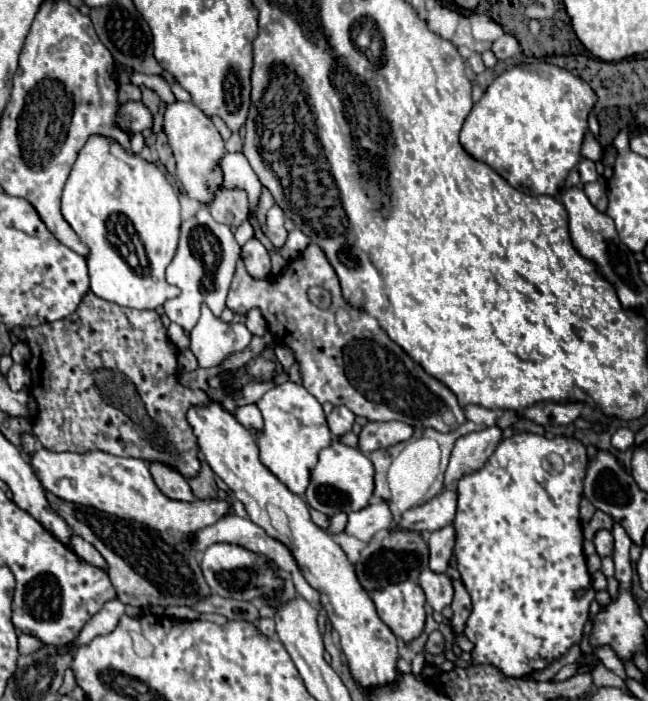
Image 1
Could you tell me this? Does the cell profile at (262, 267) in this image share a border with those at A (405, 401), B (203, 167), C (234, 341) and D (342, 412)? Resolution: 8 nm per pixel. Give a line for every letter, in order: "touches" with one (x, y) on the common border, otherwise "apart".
A: touches (250, 273)
B: apart
C: apart
D: apart

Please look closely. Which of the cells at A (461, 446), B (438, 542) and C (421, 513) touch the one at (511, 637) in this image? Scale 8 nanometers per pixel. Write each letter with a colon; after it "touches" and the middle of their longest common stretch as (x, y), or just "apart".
A: touches (482, 465)
B: touches (455, 537)
C: touches (456, 505)

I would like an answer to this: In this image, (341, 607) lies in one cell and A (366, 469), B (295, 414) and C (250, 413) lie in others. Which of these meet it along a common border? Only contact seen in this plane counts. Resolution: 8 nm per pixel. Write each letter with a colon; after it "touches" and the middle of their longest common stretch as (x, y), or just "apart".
A: touches (306, 502)
B: touches (271, 471)
C: touches (243, 425)

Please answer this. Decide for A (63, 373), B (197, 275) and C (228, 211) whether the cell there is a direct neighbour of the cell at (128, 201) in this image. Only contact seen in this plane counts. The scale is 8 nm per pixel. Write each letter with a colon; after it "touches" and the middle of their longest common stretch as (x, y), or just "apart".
A: touches (120, 305)
B: touches (165, 270)
C: apart

